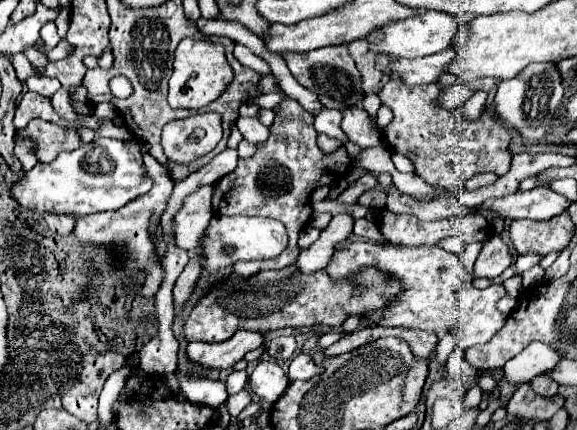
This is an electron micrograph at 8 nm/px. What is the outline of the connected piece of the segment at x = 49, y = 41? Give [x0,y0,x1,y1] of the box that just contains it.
[40,21,60,51]

